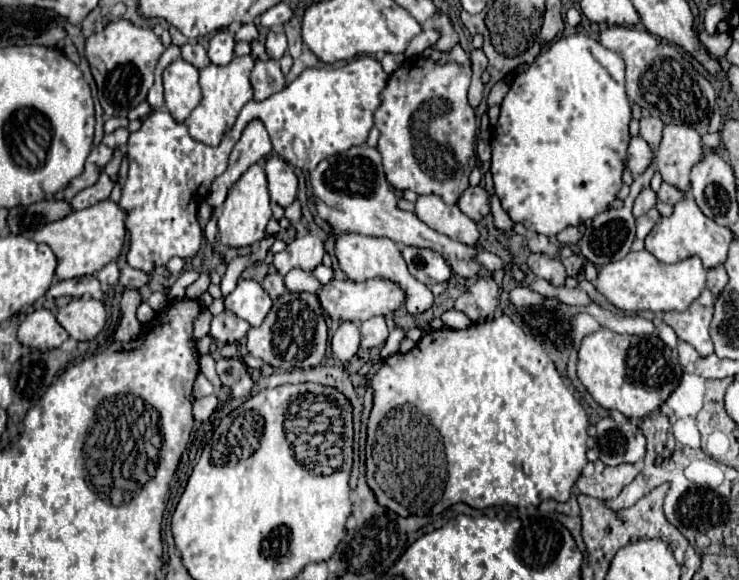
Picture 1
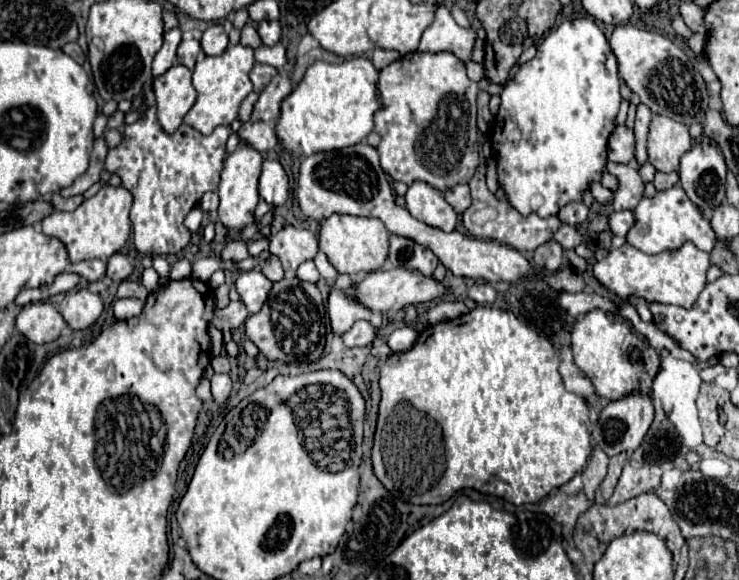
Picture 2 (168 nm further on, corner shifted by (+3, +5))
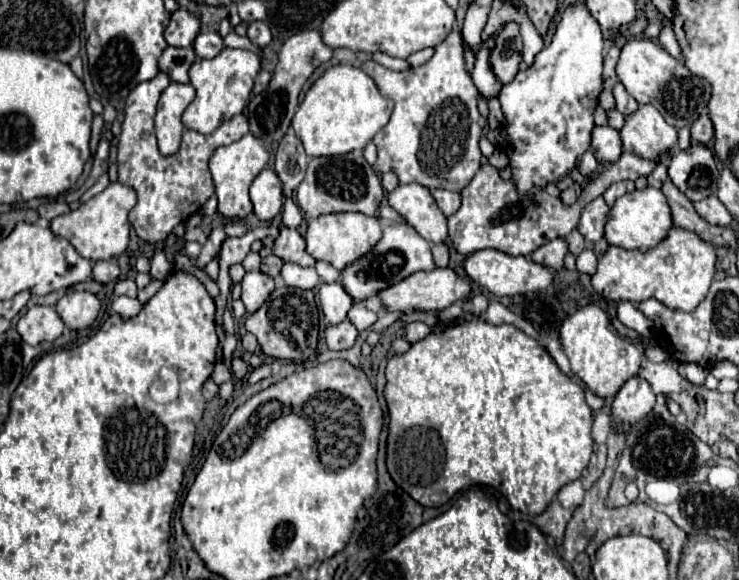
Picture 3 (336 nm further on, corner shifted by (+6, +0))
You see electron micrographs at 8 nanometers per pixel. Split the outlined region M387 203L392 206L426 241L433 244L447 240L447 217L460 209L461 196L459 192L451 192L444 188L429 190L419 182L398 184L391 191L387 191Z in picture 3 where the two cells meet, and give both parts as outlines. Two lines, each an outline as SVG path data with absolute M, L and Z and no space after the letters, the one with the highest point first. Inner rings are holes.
M410 182L408 184L398 184L391 191L387 191L387 203L392 206L426 241L433 244L447 240L447 216L436 205L436 200L431 194L429 188L425 188L419 182Z
M436 188L431 190L431 194L436 200L436 205L444 213L444 216L452 216L460 209L461 196L459 192L451 192L444 188Z

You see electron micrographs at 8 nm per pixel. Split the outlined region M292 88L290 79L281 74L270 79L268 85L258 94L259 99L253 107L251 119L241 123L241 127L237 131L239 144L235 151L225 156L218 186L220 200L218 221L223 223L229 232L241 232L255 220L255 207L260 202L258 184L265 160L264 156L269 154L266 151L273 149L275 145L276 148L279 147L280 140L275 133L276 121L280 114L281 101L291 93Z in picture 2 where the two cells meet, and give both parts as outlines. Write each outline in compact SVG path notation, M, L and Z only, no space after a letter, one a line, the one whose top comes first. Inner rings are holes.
M281 74L270 79L268 85L258 94L259 99L253 107L251 119L241 123L237 131L239 142L246 143L267 155L266 151L279 147L280 140L275 133L276 121L280 112L281 101L291 93L290 79Z
M241 142L236 146L233 153L225 156L218 186L220 200L218 221L223 223L223 226L229 229L229 232L241 232L242 229L251 225L255 220L255 207L260 202L259 177L264 160L265 157L262 153Z

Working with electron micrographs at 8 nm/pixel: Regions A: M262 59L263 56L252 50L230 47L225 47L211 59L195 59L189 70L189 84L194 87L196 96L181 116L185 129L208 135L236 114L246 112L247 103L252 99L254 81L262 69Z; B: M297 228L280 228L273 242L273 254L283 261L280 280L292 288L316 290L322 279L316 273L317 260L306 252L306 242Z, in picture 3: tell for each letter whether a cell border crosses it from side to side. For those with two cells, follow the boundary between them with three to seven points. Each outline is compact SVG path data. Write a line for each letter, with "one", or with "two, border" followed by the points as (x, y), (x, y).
A: one
B: two, border (283, 263), (291, 261), (299, 265), (314, 267)

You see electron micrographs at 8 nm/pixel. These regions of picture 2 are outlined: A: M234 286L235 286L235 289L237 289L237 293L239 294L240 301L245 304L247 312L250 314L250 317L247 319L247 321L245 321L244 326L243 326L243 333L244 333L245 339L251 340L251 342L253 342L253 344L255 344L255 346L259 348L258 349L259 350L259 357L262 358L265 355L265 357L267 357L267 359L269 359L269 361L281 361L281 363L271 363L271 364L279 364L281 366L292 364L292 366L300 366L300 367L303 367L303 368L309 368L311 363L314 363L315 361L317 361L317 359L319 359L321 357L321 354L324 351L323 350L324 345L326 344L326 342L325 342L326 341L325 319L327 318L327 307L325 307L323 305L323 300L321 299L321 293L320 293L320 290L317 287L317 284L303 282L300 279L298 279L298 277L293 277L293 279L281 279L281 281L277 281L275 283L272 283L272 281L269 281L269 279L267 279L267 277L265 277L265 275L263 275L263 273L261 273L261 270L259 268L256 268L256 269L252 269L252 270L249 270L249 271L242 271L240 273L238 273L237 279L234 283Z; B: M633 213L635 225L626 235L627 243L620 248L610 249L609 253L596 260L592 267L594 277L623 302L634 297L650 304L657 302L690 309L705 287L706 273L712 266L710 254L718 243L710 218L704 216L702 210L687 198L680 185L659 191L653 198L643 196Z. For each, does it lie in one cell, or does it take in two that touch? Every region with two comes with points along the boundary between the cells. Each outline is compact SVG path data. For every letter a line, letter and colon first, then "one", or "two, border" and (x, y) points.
A: two, border (272, 283), (262, 306), (258, 311), (250, 315)
B: two, border (627, 243), (647, 254), (656, 254), (663, 250), (678, 248), (690, 241), (709, 254)

